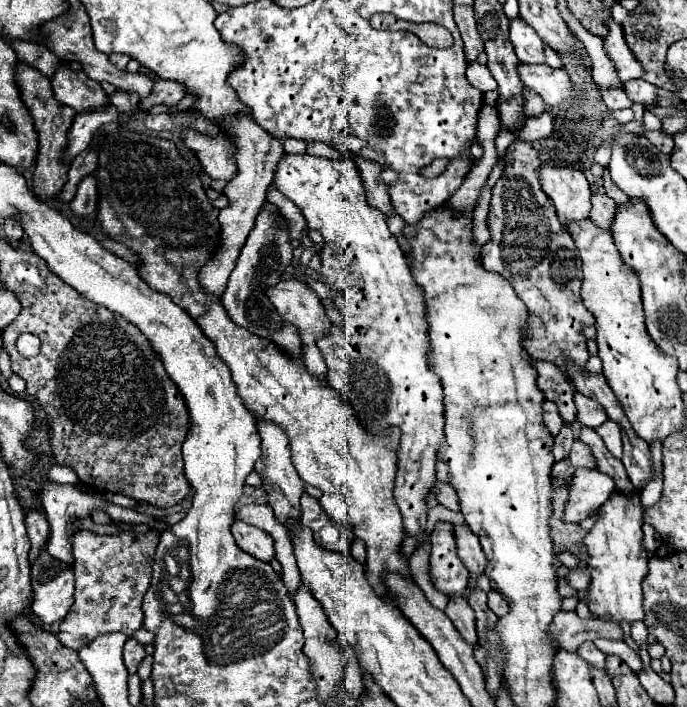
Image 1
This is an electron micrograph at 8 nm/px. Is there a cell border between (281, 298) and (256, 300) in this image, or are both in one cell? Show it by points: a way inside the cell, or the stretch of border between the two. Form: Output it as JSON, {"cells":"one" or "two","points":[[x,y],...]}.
{"cells":"two","points":[[282,280],[274,287],[271,287],[267,291],[267,295],[280,318],[283,318],[284,322],[295,326],[299,334]]}

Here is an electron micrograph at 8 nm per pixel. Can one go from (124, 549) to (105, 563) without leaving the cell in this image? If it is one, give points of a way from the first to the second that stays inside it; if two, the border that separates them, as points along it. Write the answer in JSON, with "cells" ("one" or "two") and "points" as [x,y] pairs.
{"cells":"one","points":[[123,558]]}

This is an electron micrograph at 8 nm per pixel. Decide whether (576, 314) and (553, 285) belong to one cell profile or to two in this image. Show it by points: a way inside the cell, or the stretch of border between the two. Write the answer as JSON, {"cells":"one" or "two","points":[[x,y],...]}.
{"cells":"one","points":[[560,301]]}

